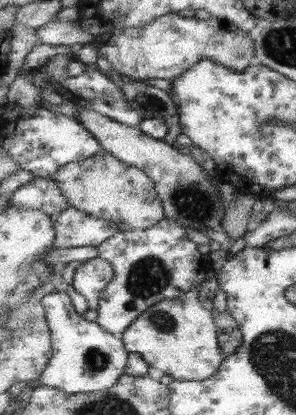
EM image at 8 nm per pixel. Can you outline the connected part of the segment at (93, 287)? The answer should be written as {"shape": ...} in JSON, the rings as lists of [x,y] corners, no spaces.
{"shape":[[[98,256],[79,264],[75,270],[74,288],[88,299],[90,309],[98,309],[100,292],[114,280],[112,263]]]}

